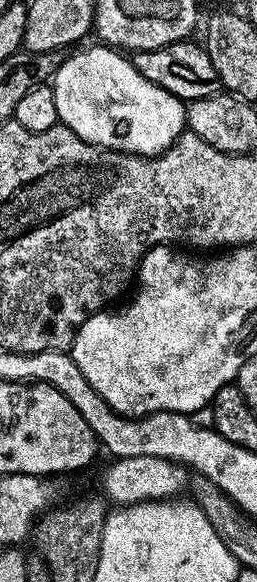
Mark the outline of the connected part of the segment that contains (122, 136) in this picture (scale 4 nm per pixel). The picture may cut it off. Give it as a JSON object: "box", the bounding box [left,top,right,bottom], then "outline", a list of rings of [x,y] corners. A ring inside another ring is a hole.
{"box":[52,45,186,156],"outline":[[[97,45],[57,63],[52,85],[59,123],[105,150],[143,156],[163,154],[186,130],[186,106],[182,99],[152,84],[152,80],[144,80],[133,61],[117,49]]]}

